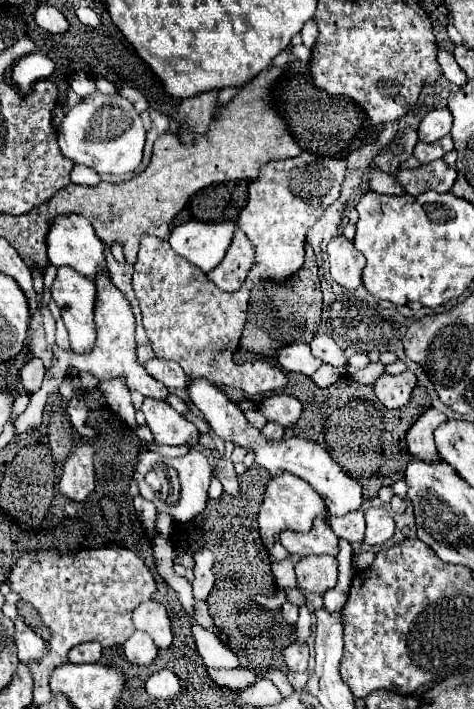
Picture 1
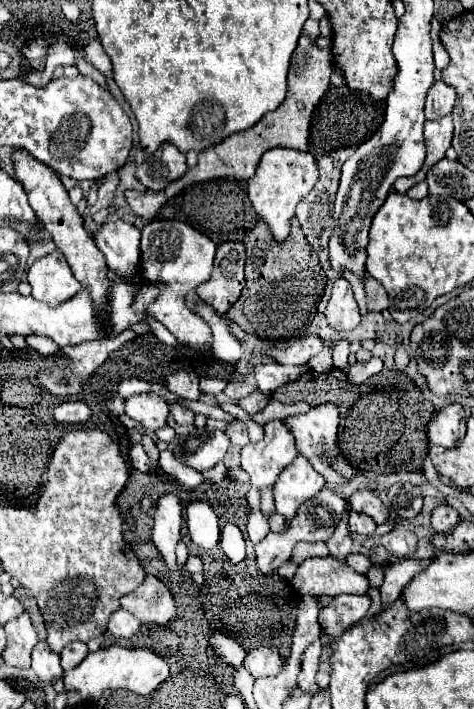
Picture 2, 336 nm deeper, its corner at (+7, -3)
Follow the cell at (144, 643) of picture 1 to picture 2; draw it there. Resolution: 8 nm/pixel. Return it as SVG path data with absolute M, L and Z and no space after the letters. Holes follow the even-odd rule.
M117 610L109 624L107 624L107 630L109 634L113 634L115 638L125 638L125 640L131 640L137 632L139 632L139 622L133 614L129 614L127 610Z

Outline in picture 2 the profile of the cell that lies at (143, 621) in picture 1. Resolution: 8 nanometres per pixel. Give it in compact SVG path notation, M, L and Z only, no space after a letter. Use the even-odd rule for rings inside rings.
M147 576L143 584L121 598L121 606L129 610L141 624L165 626L175 616L175 602L169 588L155 576Z

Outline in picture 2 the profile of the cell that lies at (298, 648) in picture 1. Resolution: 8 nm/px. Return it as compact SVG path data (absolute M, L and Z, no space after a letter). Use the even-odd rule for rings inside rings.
M259 648L247 654L245 658L245 670L251 672L255 678L263 678L263 676L275 676L281 672L283 666L283 658L279 656L279 652L275 648Z

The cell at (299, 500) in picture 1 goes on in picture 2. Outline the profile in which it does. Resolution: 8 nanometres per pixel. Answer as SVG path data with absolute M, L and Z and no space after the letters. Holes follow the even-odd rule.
M271 420L265 424L265 438L257 444L247 444L241 448L241 468L249 474L251 486L257 490L263 488L273 488L277 482L277 476L295 460L293 456L293 436L287 430L287 426L281 420Z

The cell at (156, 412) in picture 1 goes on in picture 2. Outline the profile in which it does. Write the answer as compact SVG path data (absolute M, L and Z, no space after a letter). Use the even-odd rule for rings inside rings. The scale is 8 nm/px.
M139 394L125 400L125 414L137 420L145 430L157 432L167 424L169 404L155 394Z

